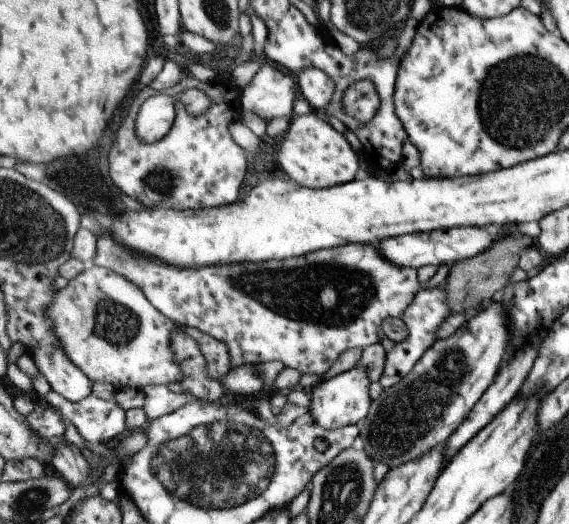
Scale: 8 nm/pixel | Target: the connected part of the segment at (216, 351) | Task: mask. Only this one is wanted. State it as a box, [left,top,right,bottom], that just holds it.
[47,265,233,391]

